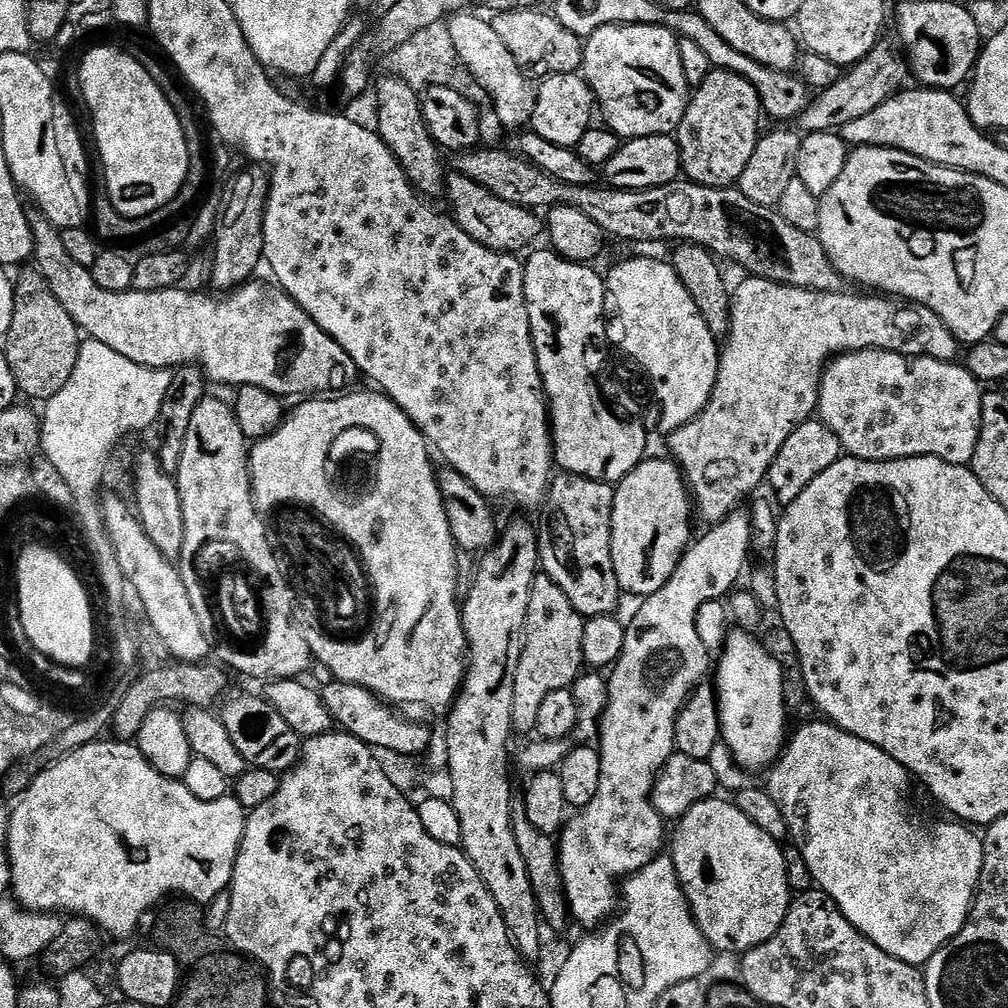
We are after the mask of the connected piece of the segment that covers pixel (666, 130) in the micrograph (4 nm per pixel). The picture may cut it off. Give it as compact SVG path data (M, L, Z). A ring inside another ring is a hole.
M611 24L599 28L584 44L582 76L594 93L599 111L604 111L603 123L625 141L675 133L688 109L690 85L682 70L680 40L660 24Z

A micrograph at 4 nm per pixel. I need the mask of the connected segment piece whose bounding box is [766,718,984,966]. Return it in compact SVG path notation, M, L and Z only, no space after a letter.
M816 718L813 724L804 724L797 732L795 729L791 733L780 759L772 765L767 776L766 791L774 798L774 802L778 802L778 810L782 810L782 814L786 818L788 836L791 839L796 839L796 844L800 847L800 856L804 859L809 874L816 879L815 887L819 891L825 892L835 902L841 914L863 936L870 938L870 942L874 942L882 950L886 950L886 954L898 958L902 962L924 966L943 944L947 944L949 940L960 933L962 926L968 921L968 913L972 911L972 897L976 895L976 885L980 883L984 841L979 835L975 836L972 833L975 831L963 822L947 824L944 820L927 820L912 805L912 800L908 797L910 773L897 760L890 758L890 754L886 754L886 750L882 750L854 734L843 732L831 722Z

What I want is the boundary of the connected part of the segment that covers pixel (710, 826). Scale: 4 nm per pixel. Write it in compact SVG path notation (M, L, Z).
M709 798L698 802L687 812L686 815L680 817L675 825L676 837L671 837L670 855L672 864L676 868L676 877L680 880L680 887L684 890L684 896L688 900L688 907L692 909L692 916L696 919L696 925L702 930L702 934L708 939L709 945L717 953L720 952L737 952L743 954L749 952L754 946L758 946L762 942L766 942L771 936L779 930L782 922L786 918L788 908L792 905L794 892L788 889L788 864L784 861L784 852L781 841L775 840L770 834L766 834L766 830L762 830L758 826L754 826L754 822L750 822L750 818L746 818L746 814L742 814L742 810L736 808L735 803L728 804L721 798Z

